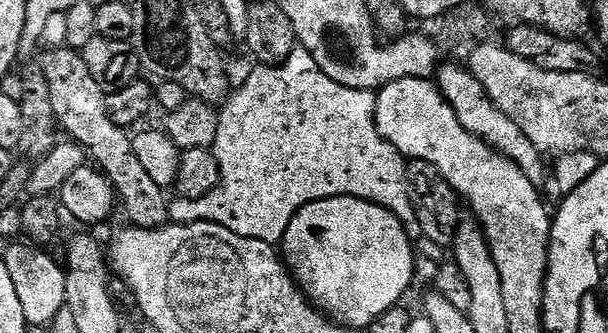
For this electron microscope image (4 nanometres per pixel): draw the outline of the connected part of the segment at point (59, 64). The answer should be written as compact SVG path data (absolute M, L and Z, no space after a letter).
M60 46L47 52L45 56L42 54L39 59L39 66L51 88L51 105L55 109L58 124L63 128L64 134L65 131L69 134L66 136L72 142L85 148L88 158L113 182L120 210L125 210L132 226L143 229L166 226L170 222L171 202L170 196L165 196L168 195L166 188L155 185L155 180L147 174L139 157L135 157L130 132L111 121L107 93L101 88L99 81L91 77L87 61L83 61L81 53L72 47Z

